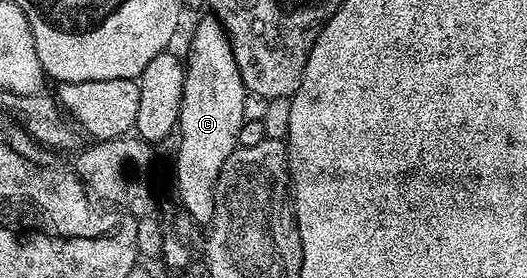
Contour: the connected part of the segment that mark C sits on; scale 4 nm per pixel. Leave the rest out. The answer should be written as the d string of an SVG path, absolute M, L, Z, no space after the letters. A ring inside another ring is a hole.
M216 17L201 19L193 36L189 39L189 60L184 60L185 88L181 98L181 118L179 120L179 135L181 131L181 144L177 147L177 199L181 207L197 223L208 225L213 221L215 209L215 185L227 157L238 148L237 138L240 127L247 120L245 113L245 99L247 92L243 81L239 77L237 62L225 30Z

